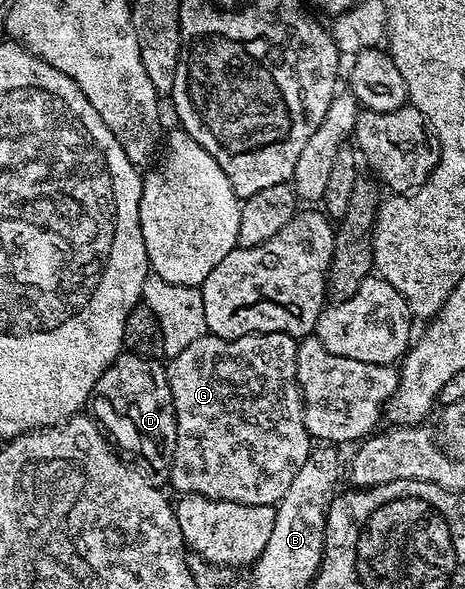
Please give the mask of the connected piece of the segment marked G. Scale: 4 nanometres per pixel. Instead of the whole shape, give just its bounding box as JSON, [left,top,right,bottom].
[166,333,313,505]

